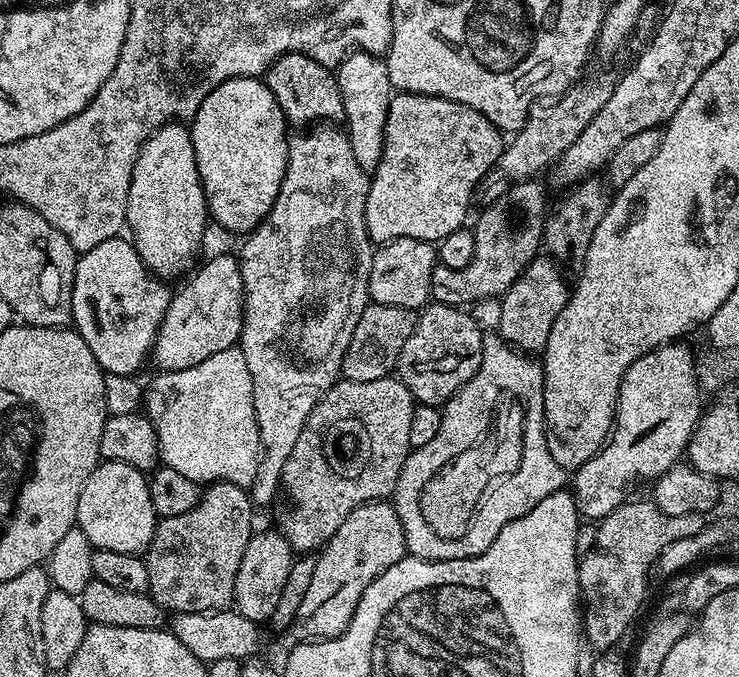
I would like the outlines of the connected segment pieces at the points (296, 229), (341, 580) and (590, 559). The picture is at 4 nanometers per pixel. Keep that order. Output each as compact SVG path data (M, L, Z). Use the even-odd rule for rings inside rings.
M317 122L307 130L300 130L288 141L288 165L282 178L282 186L278 190L278 198L274 198L274 206L268 216L254 231L247 233L244 249L238 252L240 273L244 283L244 321L240 331L238 347L245 355L246 366L249 367L253 378L253 406L257 418L258 434L260 435L260 461L257 473L250 485L250 495L253 505L268 504L276 496L276 488L281 487L284 479L284 467L294 450L294 442L298 442L298 434L302 434L302 426L306 418L314 410L320 397L328 392L341 375L340 367L344 361L346 350L350 346L350 338L354 334L354 326L358 326L358 318L362 318L362 310L370 303L368 294L368 279L372 265L374 245L366 230L366 198L368 197L369 173L358 166L354 159L354 150L350 150L347 131L332 122Z
M373 500L370 504L359 504L346 522L338 526L327 544L319 549L314 566L314 578L298 606L294 624L300 627L301 637L328 640L340 636L346 630L366 586L374 582L394 562L406 555L404 531L395 507L384 500Z
M647 499L625 502L617 506L609 516L599 521L596 541L589 552L583 553L580 560L580 594L582 597L582 632L596 650L612 650L628 632L632 619L644 604L648 592L648 575L653 575L656 560L672 542L678 538L697 536L706 527L705 517L701 514L682 514L671 516L656 508Z

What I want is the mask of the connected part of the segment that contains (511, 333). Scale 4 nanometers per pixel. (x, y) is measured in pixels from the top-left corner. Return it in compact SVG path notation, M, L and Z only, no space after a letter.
M539 254L518 274L516 281L504 291L500 304L500 329L498 335L505 344L525 354L543 353L546 338L550 338L550 326L554 318L562 314L570 295L570 284L564 281L565 273L559 264L547 254Z

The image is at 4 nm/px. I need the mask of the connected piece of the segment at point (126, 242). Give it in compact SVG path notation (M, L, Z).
M123 235L110 238L94 250L79 253L76 270L72 274L72 319L74 330L90 346L90 354L98 358L101 368L110 375L135 377L144 360L149 359L152 343L162 326L162 318L172 301L173 289L167 288L165 281L153 276L136 253L131 239Z

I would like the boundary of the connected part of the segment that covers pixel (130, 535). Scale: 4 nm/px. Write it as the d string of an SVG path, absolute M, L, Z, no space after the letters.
M104 460L86 478L86 486L82 486L82 494L78 494L78 514L76 527L86 534L94 549L118 550L118 554L144 554L147 553L150 542L154 538L154 530L158 517L154 506L150 502L148 489L149 477L134 466L126 466L126 462L117 460Z

